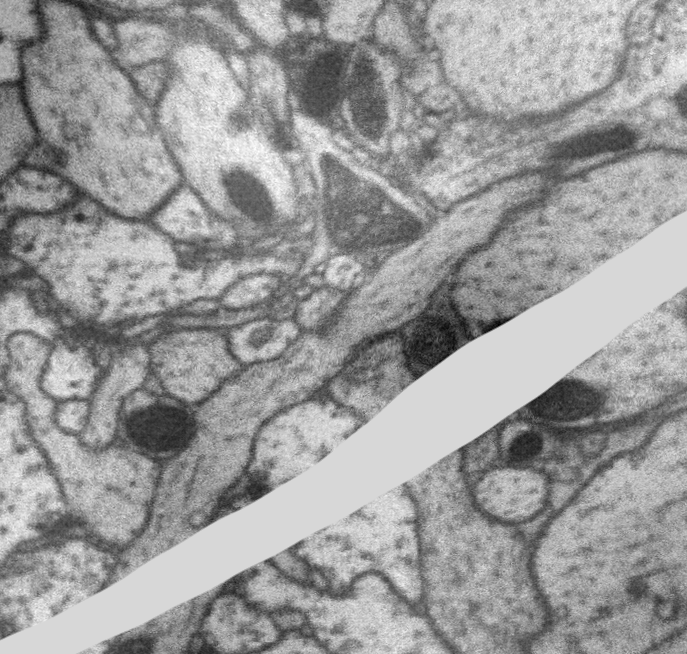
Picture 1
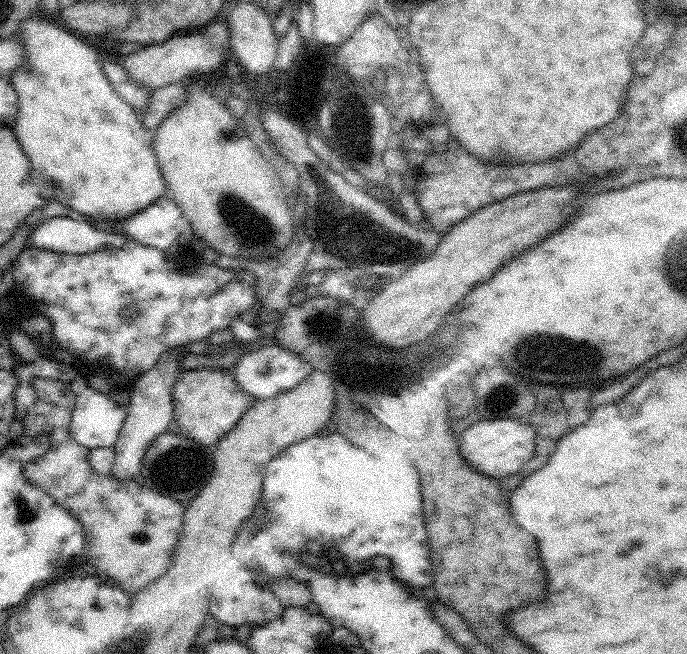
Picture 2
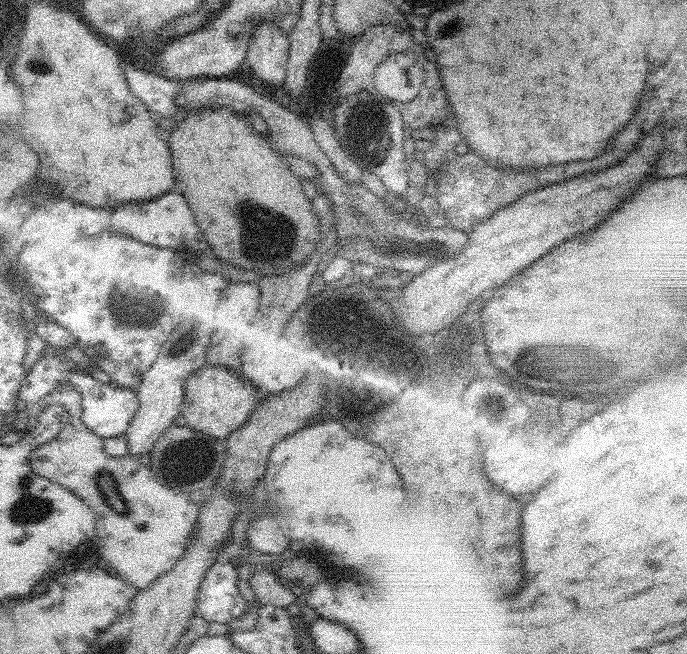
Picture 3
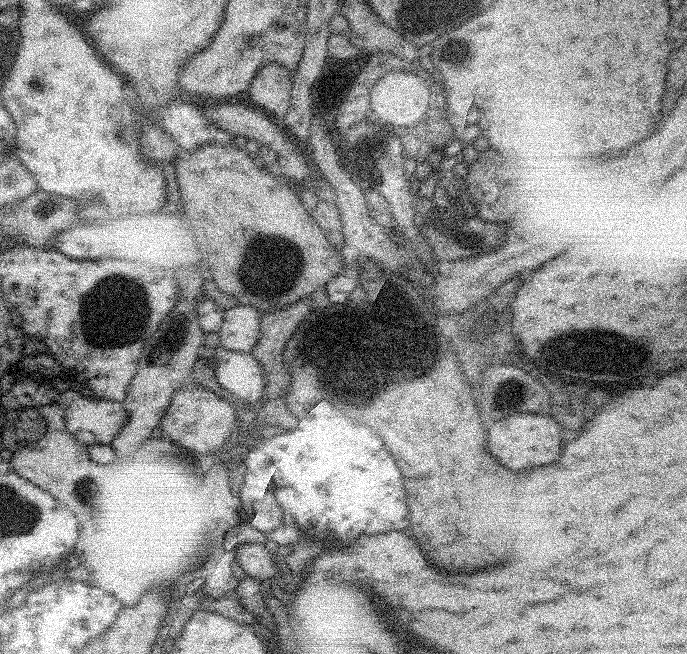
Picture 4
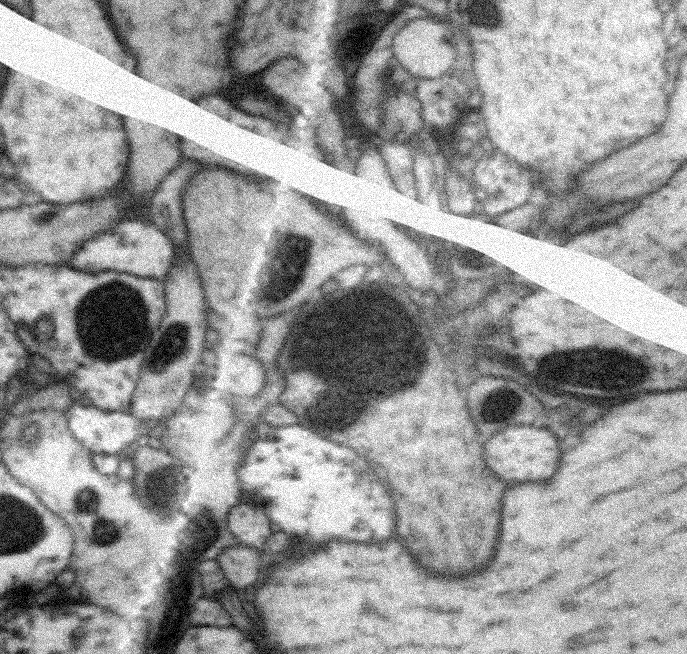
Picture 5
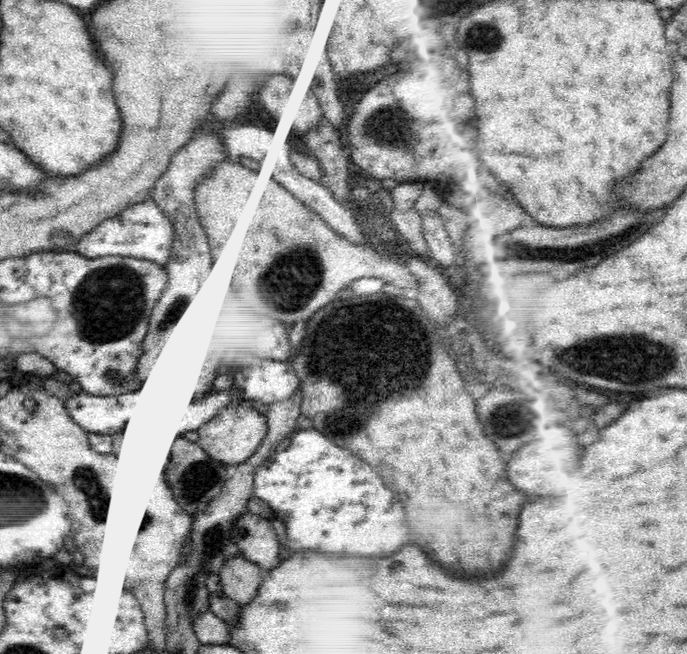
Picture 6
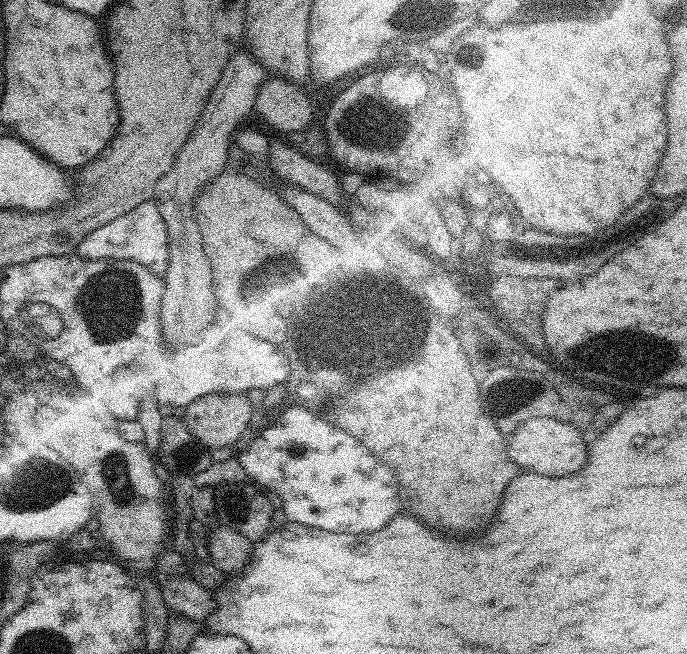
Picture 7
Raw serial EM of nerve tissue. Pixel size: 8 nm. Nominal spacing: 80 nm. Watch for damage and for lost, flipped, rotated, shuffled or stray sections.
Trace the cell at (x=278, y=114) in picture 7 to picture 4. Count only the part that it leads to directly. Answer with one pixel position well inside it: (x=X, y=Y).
(x=271, y=89)

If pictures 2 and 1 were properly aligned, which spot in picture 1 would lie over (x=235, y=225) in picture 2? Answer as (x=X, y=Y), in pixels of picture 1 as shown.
(x=253, y=219)

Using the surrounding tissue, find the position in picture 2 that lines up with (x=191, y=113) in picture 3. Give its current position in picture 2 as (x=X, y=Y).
(x=179, y=116)

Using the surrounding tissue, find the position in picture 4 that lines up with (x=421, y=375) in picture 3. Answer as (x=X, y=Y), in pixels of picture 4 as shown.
(x=442, y=362)

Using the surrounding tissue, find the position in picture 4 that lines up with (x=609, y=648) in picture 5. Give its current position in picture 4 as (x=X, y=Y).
(x=619, y=633)

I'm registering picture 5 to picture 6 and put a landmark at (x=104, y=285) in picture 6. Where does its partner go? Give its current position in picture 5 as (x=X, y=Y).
(x=105, y=303)

